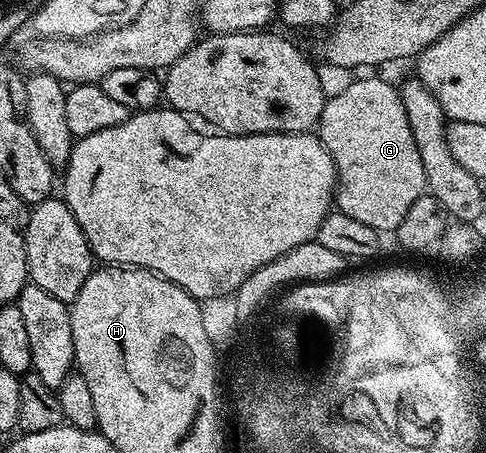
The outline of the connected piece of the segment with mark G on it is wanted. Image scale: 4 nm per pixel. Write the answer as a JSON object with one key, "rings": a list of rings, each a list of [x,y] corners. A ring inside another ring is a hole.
{"rings":[[[363,77],[360,81],[351,81],[344,87],[340,93],[335,93],[326,98],[323,103],[323,110],[319,116],[317,126],[317,136],[319,142],[329,151],[329,155],[335,164],[335,200],[338,212],[349,215],[353,219],[357,219],[361,223],[367,224],[368,227],[380,231],[393,231],[401,223],[401,219],[405,219],[405,215],[409,212],[409,207],[413,207],[416,199],[424,196],[427,180],[425,179],[425,167],[421,167],[421,155],[417,152],[417,143],[413,139],[413,131],[409,131],[409,119],[405,115],[405,103],[401,99],[399,89],[391,86],[389,82],[382,81],[379,77]]]}

